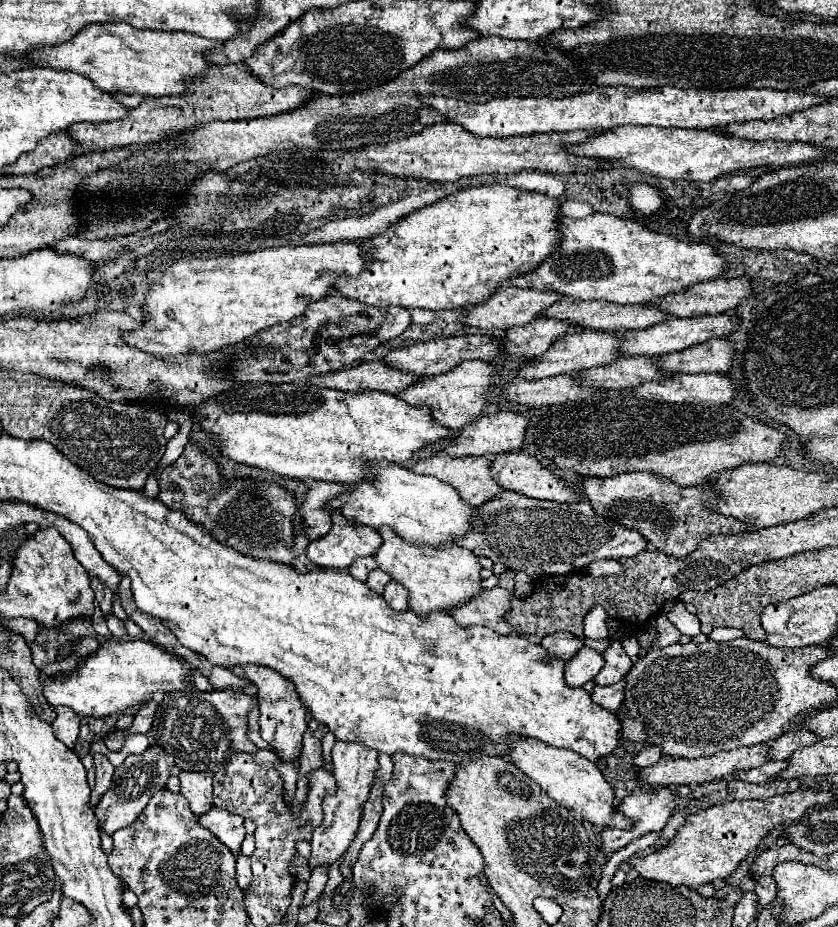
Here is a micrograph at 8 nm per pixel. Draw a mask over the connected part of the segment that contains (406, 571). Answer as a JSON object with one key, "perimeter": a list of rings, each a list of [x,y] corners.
{"perimeter":[[[383,526],[379,534],[383,538],[383,546],[375,554],[379,568],[409,590],[409,608],[421,618],[427,618],[431,612],[447,612],[455,606],[463,606],[463,602],[483,594],[481,564],[471,550],[457,544],[447,544],[441,548],[415,546],[399,538],[387,526]]]}

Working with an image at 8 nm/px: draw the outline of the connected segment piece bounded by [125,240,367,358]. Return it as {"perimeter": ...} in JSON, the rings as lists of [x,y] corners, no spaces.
{"perimeter":[[[333,242],[333,244],[303,244],[303,246],[281,246],[265,248],[251,254],[221,256],[209,260],[179,260],[175,262],[163,278],[151,286],[147,294],[147,320],[141,330],[125,332],[125,342],[151,356],[173,356],[173,354],[209,354],[223,346],[243,344],[247,338],[255,336],[259,330],[269,326],[291,322],[303,314],[305,306],[325,298],[333,290],[331,282],[339,274],[361,274],[363,266],[363,242]]]}

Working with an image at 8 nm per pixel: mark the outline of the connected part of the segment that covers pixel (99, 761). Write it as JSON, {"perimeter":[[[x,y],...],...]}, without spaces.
{"perimeter":[[[93,754],[93,760],[95,760],[95,768],[97,768],[97,778],[95,778],[95,788],[91,792],[91,806],[97,806],[99,798],[111,788],[115,768],[105,754]]]}

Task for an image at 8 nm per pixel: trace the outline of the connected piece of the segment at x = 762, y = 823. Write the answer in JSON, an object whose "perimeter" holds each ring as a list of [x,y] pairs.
{"perimeter":[[[793,792],[771,796],[765,800],[735,800],[725,802],[697,814],[691,814],[687,822],[679,828],[673,842],[669,842],[663,850],[649,854],[645,858],[633,858],[633,868],[647,880],[663,880],[673,886],[703,886],[711,884],[719,878],[731,876],[739,864],[759,848],[765,836],[779,824],[797,822],[803,814],[819,802],[815,792]]]}

